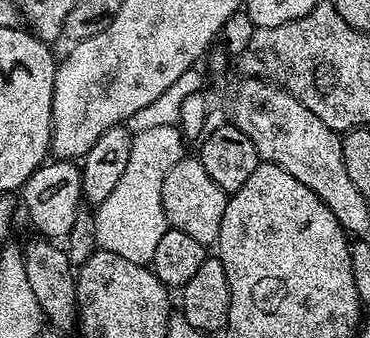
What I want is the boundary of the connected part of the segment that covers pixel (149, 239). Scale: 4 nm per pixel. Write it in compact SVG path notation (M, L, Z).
M158 123L155 127L146 127L130 141L130 156L124 169L124 177L112 189L105 201L97 206L94 213L96 239L101 250L116 253L118 257L132 264L149 264L156 251L157 242L169 230L169 223L163 211L162 186L164 177L176 161L187 154L181 130L177 126L169 127Z

